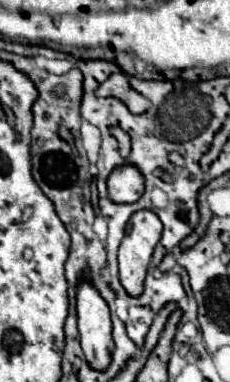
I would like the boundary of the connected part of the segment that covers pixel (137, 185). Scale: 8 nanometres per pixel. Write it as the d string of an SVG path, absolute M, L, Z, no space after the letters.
M119 167L107 179L109 199L113 203L135 203L143 195L143 175L137 167Z

